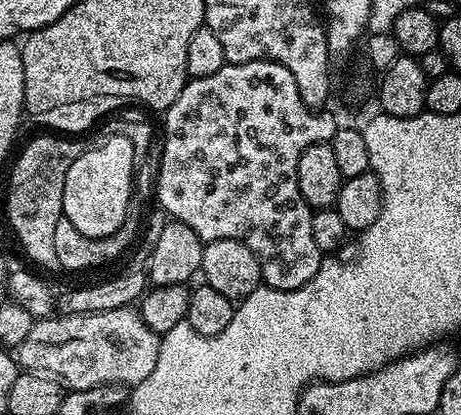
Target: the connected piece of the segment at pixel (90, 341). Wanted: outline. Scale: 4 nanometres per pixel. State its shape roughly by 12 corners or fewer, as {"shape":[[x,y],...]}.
{"shape":[[137,308],[35,320],[23,370],[67,390],[139,385],[159,334]]}

